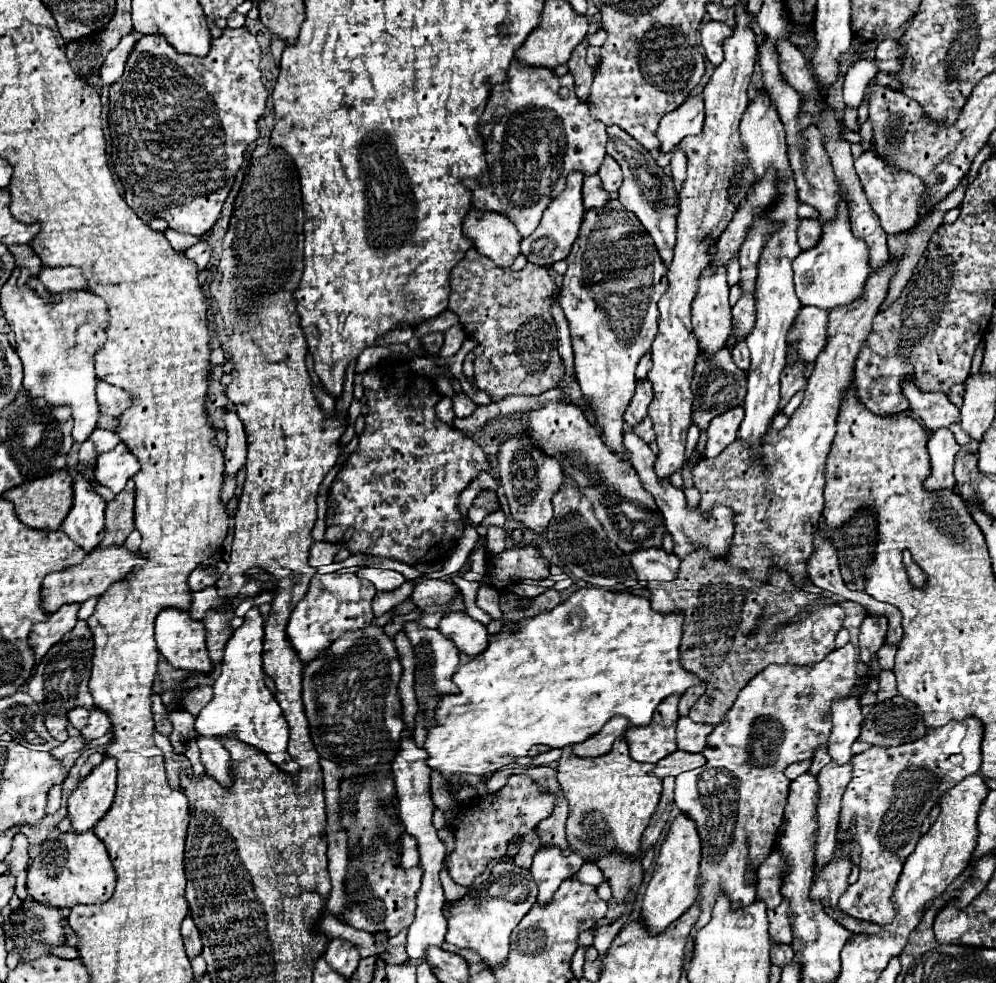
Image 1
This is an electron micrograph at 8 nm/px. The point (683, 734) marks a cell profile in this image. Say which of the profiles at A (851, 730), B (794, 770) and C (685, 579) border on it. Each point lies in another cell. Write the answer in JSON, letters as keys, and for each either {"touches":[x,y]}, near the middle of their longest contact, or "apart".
{"A":"apart","B":"apart","C":{"touches":[698,721]}}

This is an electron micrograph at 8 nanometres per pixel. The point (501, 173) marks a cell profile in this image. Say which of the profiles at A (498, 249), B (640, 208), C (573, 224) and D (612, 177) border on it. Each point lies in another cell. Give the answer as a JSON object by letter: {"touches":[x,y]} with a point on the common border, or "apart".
{"A":{"touches":[501,214]},"B":{"touches":[607,140]},"C":{"touches":[554,198]},"D":{"touches":[601,162]}}

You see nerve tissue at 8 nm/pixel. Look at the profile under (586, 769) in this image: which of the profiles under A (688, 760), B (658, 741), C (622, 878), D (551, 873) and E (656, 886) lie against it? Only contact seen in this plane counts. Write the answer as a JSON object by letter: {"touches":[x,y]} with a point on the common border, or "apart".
{"A":{"touches":[655,775]},"B":{"touches":[630,755]},"C":{"touches":[614,853]},"D":{"touches":[579,855]},"E":"apart"}

